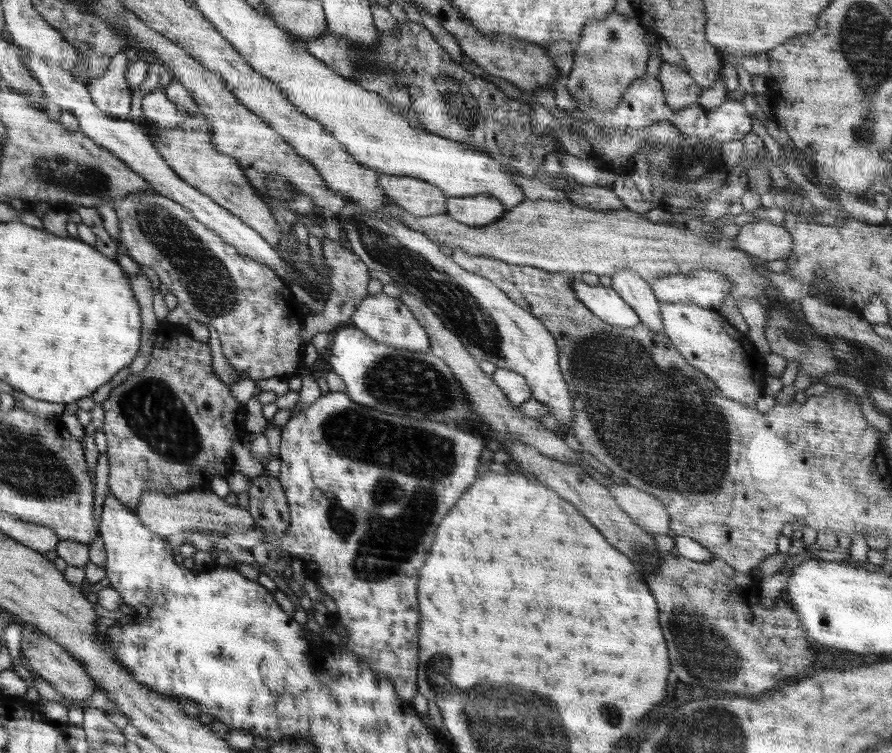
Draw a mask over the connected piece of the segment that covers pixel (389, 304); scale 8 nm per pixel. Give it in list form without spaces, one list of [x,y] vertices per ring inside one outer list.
[[[384,292],[379,295],[368,295],[351,316],[354,327],[365,332],[375,341],[392,345],[396,348],[407,348],[409,351],[430,352],[431,344],[427,332],[415,319],[413,312],[398,298],[390,298]]]

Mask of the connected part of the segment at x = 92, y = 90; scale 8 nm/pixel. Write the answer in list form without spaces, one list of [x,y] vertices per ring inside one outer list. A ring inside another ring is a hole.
[[[126,53],[111,59],[107,74],[87,85],[93,103],[115,119],[129,118],[131,89],[125,74],[129,60]]]

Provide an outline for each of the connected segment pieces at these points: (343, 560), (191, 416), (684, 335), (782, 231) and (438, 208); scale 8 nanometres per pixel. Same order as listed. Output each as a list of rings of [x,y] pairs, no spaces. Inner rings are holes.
[[[329,392],[326,395],[322,395],[318,400],[315,400],[308,408],[300,411],[296,415],[292,415],[285,426],[283,426],[281,432],[280,446],[279,446],[279,459],[280,459],[280,475],[277,479],[280,481],[282,488],[284,489],[286,498],[287,498],[287,506],[289,507],[289,519],[290,524],[289,527],[279,536],[279,537],[269,537],[266,540],[266,543],[262,543],[258,546],[254,546],[250,548],[250,552],[252,556],[256,560],[259,560],[260,563],[267,563],[267,552],[276,548],[283,548],[283,550],[287,550],[294,554],[297,558],[310,558],[312,560],[312,568],[316,568],[316,571],[312,572],[310,576],[315,580],[316,583],[321,585],[323,590],[327,592],[330,596],[332,596],[332,600],[335,600],[336,603],[336,612],[329,612],[329,621],[328,626],[334,628],[335,625],[340,622],[343,624],[348,630],[350,637],[348,637],[348,642],[344,643],[345,648],[348,648],[349,651],[352,651],[355,655],[358,655],[365,663],[370,665],[370,668],[373,670],[373,673],[378,673],[379,675],[385,676],[387,679],[391,680],[393,684],[394,690],[396,694],[400,696],[400,698],[405,702],[405,705],[410,706],[412,709],[412,699],[414,695],[419,692],[419,688],[417,685],[417,672],[419,667],[419,646],[418,646],[418,624],[420,624],[420,614],[418,614],[418,600],[416,600],[416,584],[418,584],[418,572],[420,572],[420,568],[424,566],[424,560],[426,560],[426,556],[428,556],[428,552],[430,552],[430,546],[432,546],[432,542],[434,542],[434,534],[436,534],[436,528],[438,528],[438,524],[442,522],[442,518],[448,514],[448,510],[458,502],[458,498],[464,494],[464,490],[476,480],[476,476],[478,476],[478,471],[476,470],[480,465],[480,454],[482,454],[482,450],[484,450],[484,442],[487,440],[487,422],[484,418],[479,417],[477,419],[472,419],[472,416],[468,418],[468,420],[462,420],[462,422],[454,422],[454,420],[446,420],[446,422],[434,422],[434,420],[428,420],[426,416],[430,416],[430,406],[428,406],[428,412],[424,412],[424,414],[418,414],[416,418],[414,416],[406,416],[406,414],[391,414],[387,416],[382,412],[378,412],[376,409],[370,406],[366,406],[357,402],[354,402],[345,392]]]
[[[182,338],[180,340],[170,340],[170,342],[164,340],[162,344],[158,342],[152,347],[151,359],[147,368],[142,370],[140,374],[136,374],[136,376],[128,376],[124,382],[110,391],[108,398],[101,404],[104,409],[102,430],[104,430],[107,438],[107,451],[105,453],[109,458],[109,491],[116,497],[116,500],[122,501],[132,512],[138,507],[144,492],[154,490],[164,494],[178,494],[188,491],[207,490],[214,477],[226,477],[232,471],[232,441],[239,435],[247,436],[243,424],[245,407],[238,400],[232,398],[229,391],[230,385],[221,382],[214,374],[212,362],[208,343],[193,338],[186,338],[186,342]]]
[[[664,301],[658,302],[658,306],[661,310],[665,335],[674,343],[688,364],[714,381],[726,398],[741,402],[746,406],[755,406],[756,400],[764,391],[766,374],[763,358],[755,350],[753,341],[736,327],[733,327],[717,309],[701,308],[693,303],[664,303]]]
[[[765,219],[741,227],[735,239],[745,254],[767,263],[790,257],[792,238],[785,227]]]
[[[381,173],[378,177],[385,194],[412,216],[436,216],[447,212],[448,197],[435,184],[406,175]]]

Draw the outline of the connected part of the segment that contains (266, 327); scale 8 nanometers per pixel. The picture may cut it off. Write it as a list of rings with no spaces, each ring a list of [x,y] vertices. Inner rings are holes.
[[[151,186],[147,188],[147,190],[131,192],[131,194],[119,198],[114,208],[119,220],[119,243],[121,249],[123,249],[123,251],[125,251],[138,265],[148,266],[154,270],[160,282],[168,289],[168,293],[171,292],[178,301],[178,306],[168,313],[166,318],[167,322],[186,326],[189,322],[192,322],[192,320],[196,320],[196,322],[202,322],[202,324],[206,326],[212,326],[212,328],[218,332],[222,354],[224,354],[226,360],[228,360],[228,364],[234,368],[240,377],[249,377],[254,381],[278,377],[296,383],[296,370],[298,369],[300,361],[303,360],[303,351],[306,345],[303,343],[299,331],[301,330],[301,326],[303,326],[305,314],[299,311],[300,305],[294,300],[290,286],[278,277],[272,268],[260,262],[256,262],[256,260],[244,257],[243,255],[240,256],[238,251],[230,244],[227,244],[219,234],[212,232],[212,230],[208,230],[206,225],[202,224],[187,208],[178,204],[174,199],[158,194]]]

